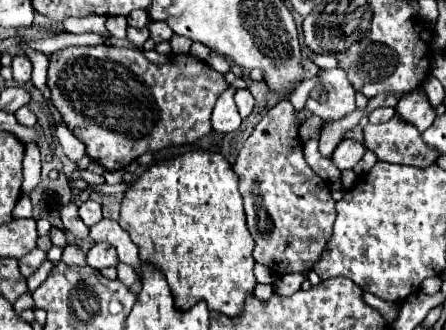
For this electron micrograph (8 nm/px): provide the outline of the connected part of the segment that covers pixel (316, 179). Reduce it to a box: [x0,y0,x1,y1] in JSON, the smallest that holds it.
[232,100,336,272]

